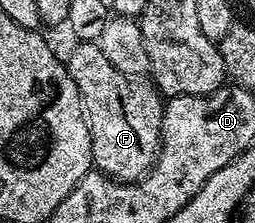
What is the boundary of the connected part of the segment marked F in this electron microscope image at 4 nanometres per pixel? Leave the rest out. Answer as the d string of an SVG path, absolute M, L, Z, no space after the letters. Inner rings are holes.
M79 42L74 46L76 48L65 56L65 63L83 100L87 125L91 127L91 158L94 167L113 180L138 182L155 167L159 158L164 97L146 79L121 74L121 70L113 66L113 62L105 58L105 54L101 54L98 43Z

